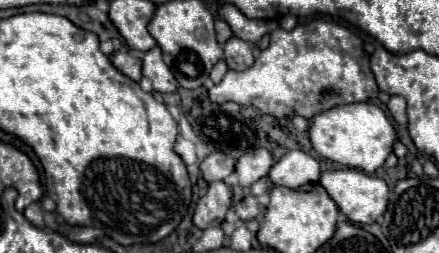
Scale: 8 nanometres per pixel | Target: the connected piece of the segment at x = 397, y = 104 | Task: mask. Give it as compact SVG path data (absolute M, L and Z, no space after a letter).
M391 96L391 100L387 102L387 110L389 110L389 114L393 116L393 120L399 126L405 126L407 124L407 102L405 102L405 98Z

